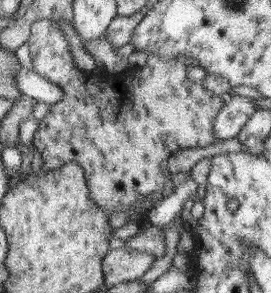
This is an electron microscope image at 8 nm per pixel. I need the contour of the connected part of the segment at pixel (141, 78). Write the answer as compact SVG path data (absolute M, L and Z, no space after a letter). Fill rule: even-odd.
M39 19L30 27L29 34L26 45L28 44L29 47L28 54L33 69L42 77L59 85L64 90L64 97L58 103L51 104L50 111L39 122L39 129L36 130L32 140L32 145L45 161L42 168L32 168L28 174L21 174L22 178L56 169L68 162L78 162L84 170L92 201L108 214L109 218L114 212L123 210L130 216L128 223L138 219L140 223L150 225L149 211L146 211L142 218L142 214L133 211L134 207L145 196L150 194L158 196L162 192L164 183L170 176L168 162L173 152L182 147L198 146L205 149L217 141L213 128L214 120L226 102L219 95L203 88L201 84L188 80L186 76L188 67L184 65L184 61L148 53L146 64L140 71L134 71L132 75L132 97L120 93L122 99L112 97L110 103L110 99L106 101L104 97L104 93L108 91L106 83L102 85L100 81L86 81L84 77L88 77L90 73L75 66L68 40L59 29L57 20Z

